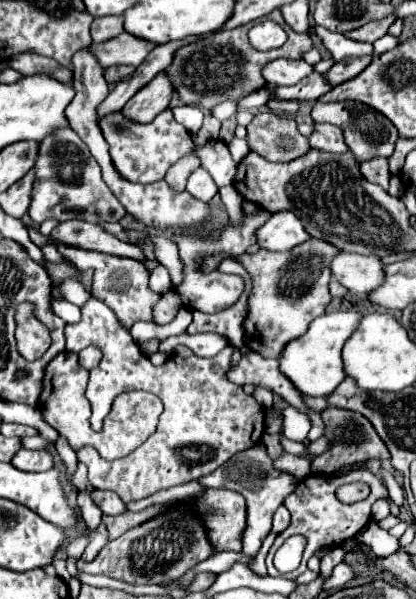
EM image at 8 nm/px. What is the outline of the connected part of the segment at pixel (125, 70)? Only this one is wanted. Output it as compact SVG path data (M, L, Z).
M111 66L111 68L105 70L105 80L107 80L109 84L117 84L119 80L129 78L133 72L135 72L133 66Z

